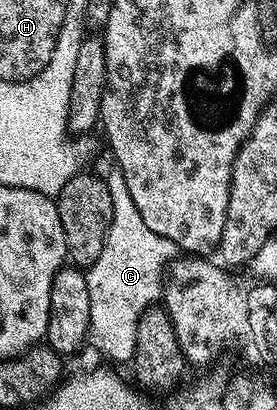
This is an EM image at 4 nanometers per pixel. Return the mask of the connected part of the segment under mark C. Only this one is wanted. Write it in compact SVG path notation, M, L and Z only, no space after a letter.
M119 169L113 170L110 175L111 182L115 185L110 186L110 201L114 201L114 221L110 221L110 233L106 237L106 245L102 249L98 261L94 261L94 265L86 268L86 289L90 289L90 325L88 330L90 332L90 347L97 351L100 355L105 355L108 359L113 359L116 363L131 364L136 358L136 334L138 333L138 325L140 318L144 316L144 312L153 306L152 303L161 298L162 292L166 284L166 268L173 259L177 258L178 249L170 241L166 241L166 237L158 237L158 233L153 233L146 225L146 221L142 221L142 216L139 215L138 209L134 206L134 197L130 197L130 189L126 189L126 177L122 177Z

